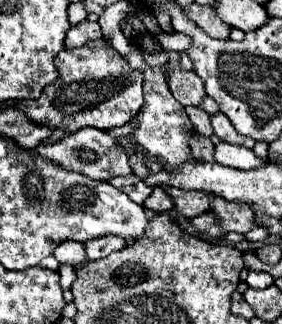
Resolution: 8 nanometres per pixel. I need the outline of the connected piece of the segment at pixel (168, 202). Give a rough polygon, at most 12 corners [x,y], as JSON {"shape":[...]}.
{"shape":[[160,186],[144,200],[154,212],[172,210],[170,198]]}

